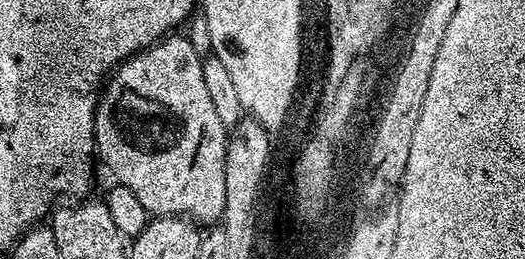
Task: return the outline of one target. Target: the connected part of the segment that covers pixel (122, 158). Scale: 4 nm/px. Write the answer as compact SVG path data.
M168 36L148 46L147 49L126 58L120 62L114 70L110 71L105 85L102 87L99 102L95 105L95 148L97 158L100 163L107 165L109 173L115 177L114 181L118 185L129 188L134 196L141 200L141 205L151 216L182 216L190 219L195 224L201 222L213 222L215 224L222 219L223 209L225 208L225 160L227 159L227 139L229 132L221 124L221 118L217 116L217 111L213 108L213 99L209 97L205 85L205 72L203 71L203 58L198 54L196 43L191 42L185 36Z

